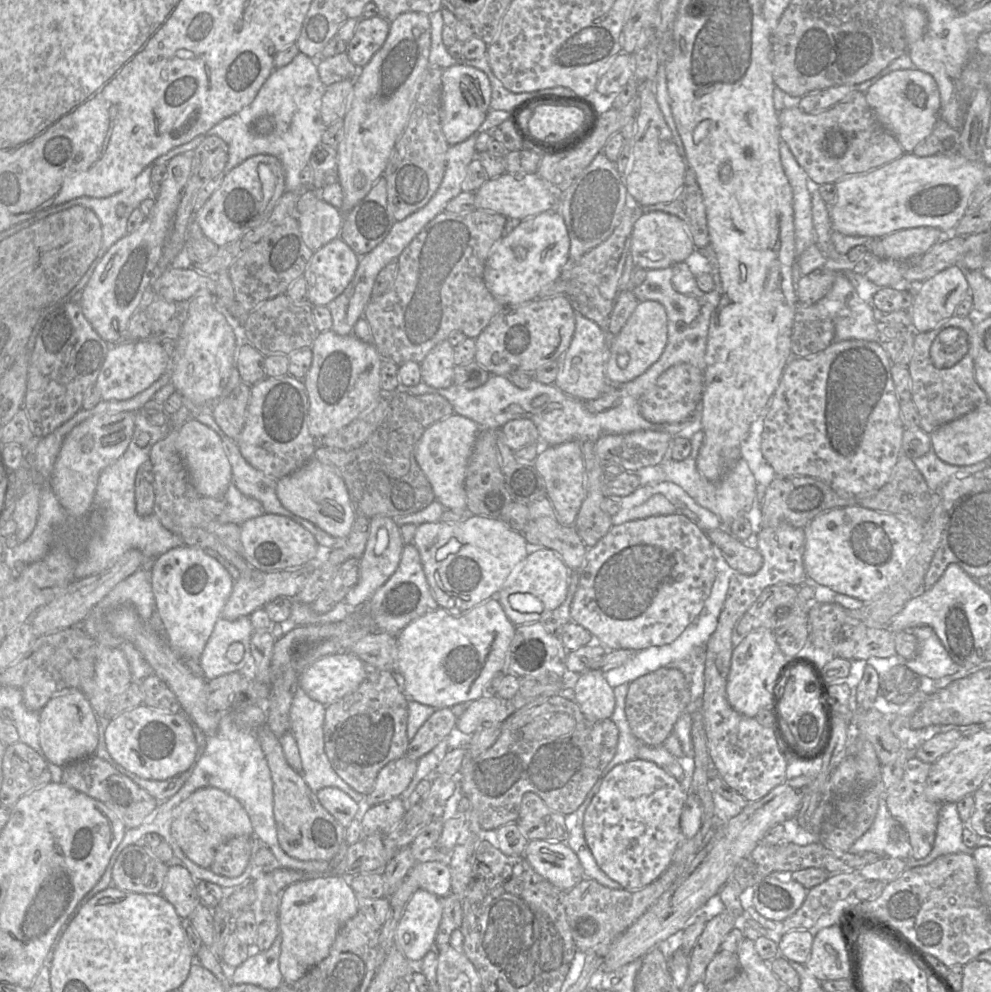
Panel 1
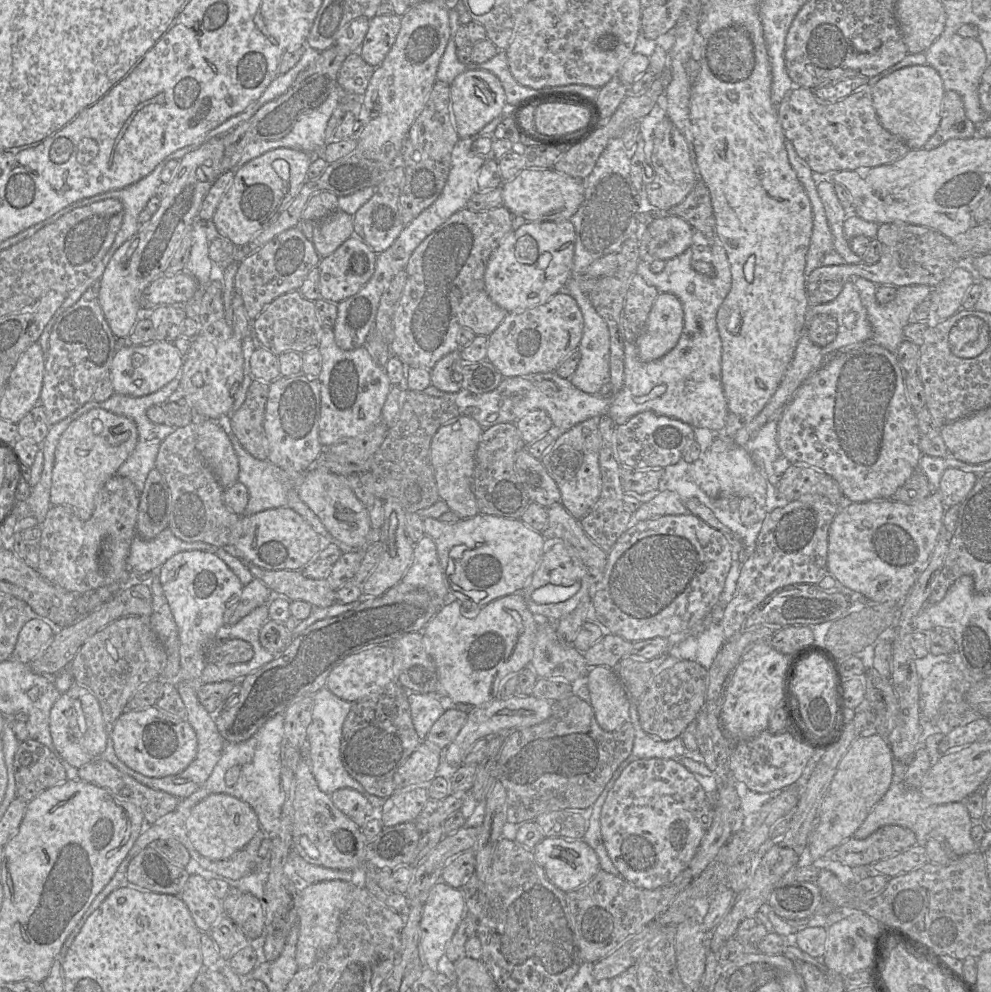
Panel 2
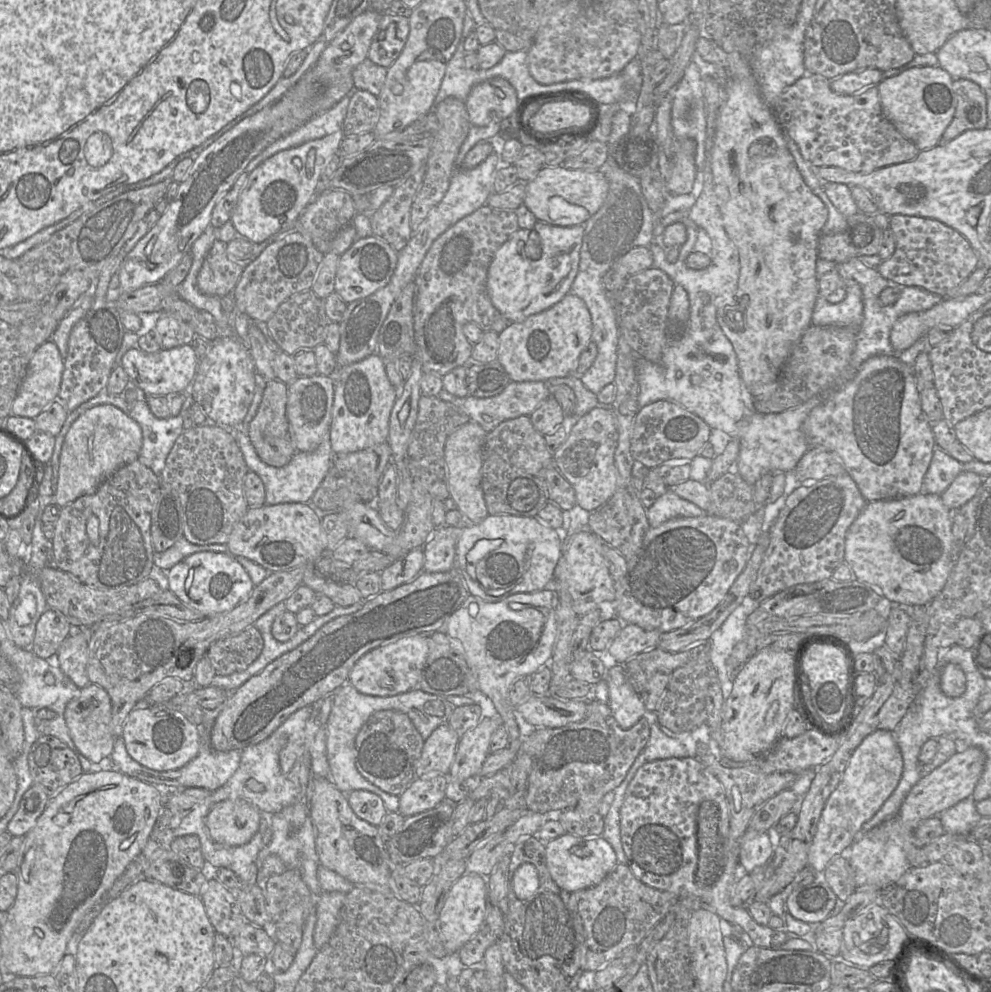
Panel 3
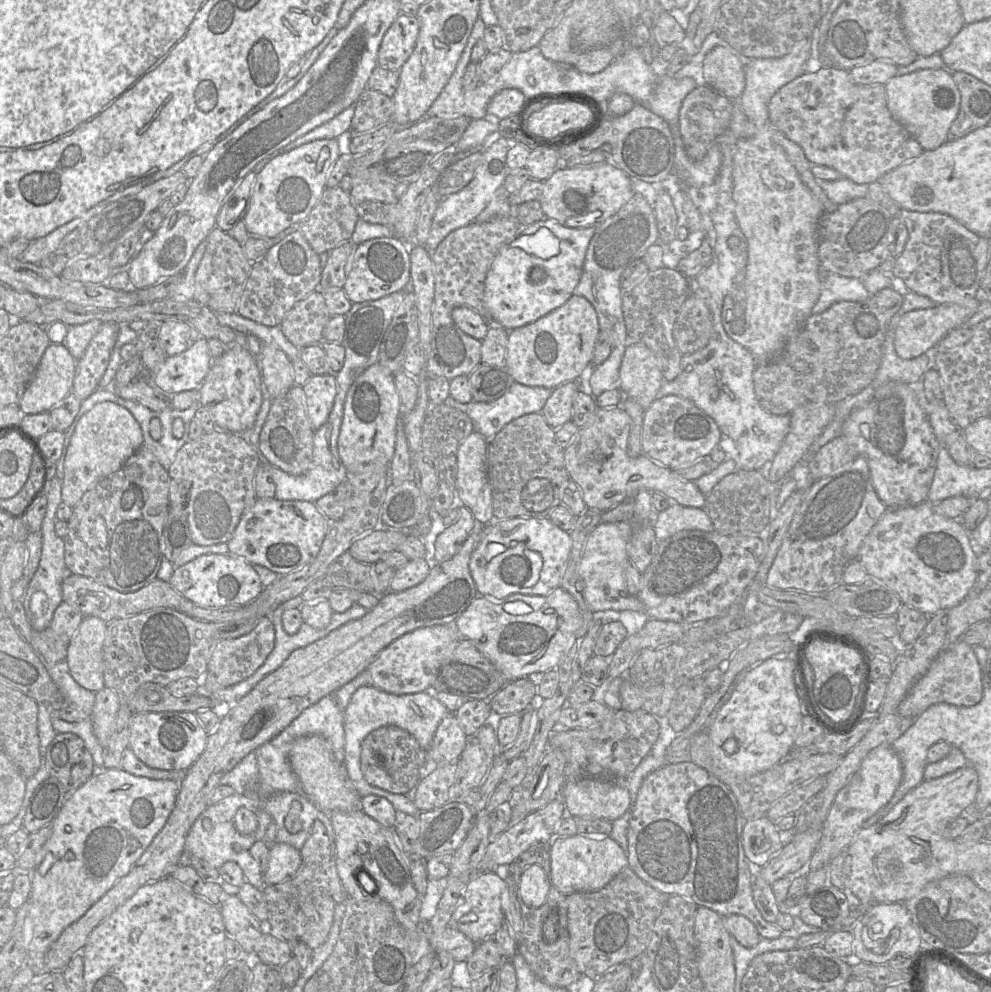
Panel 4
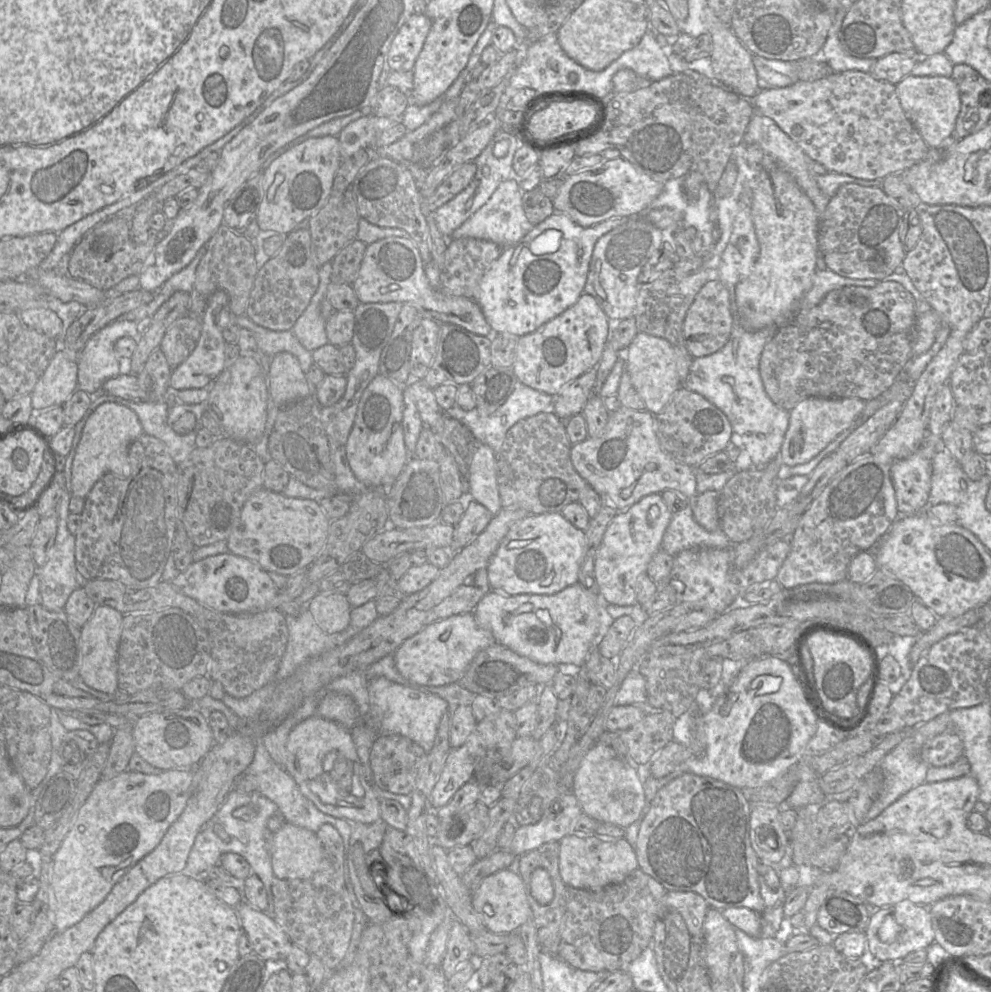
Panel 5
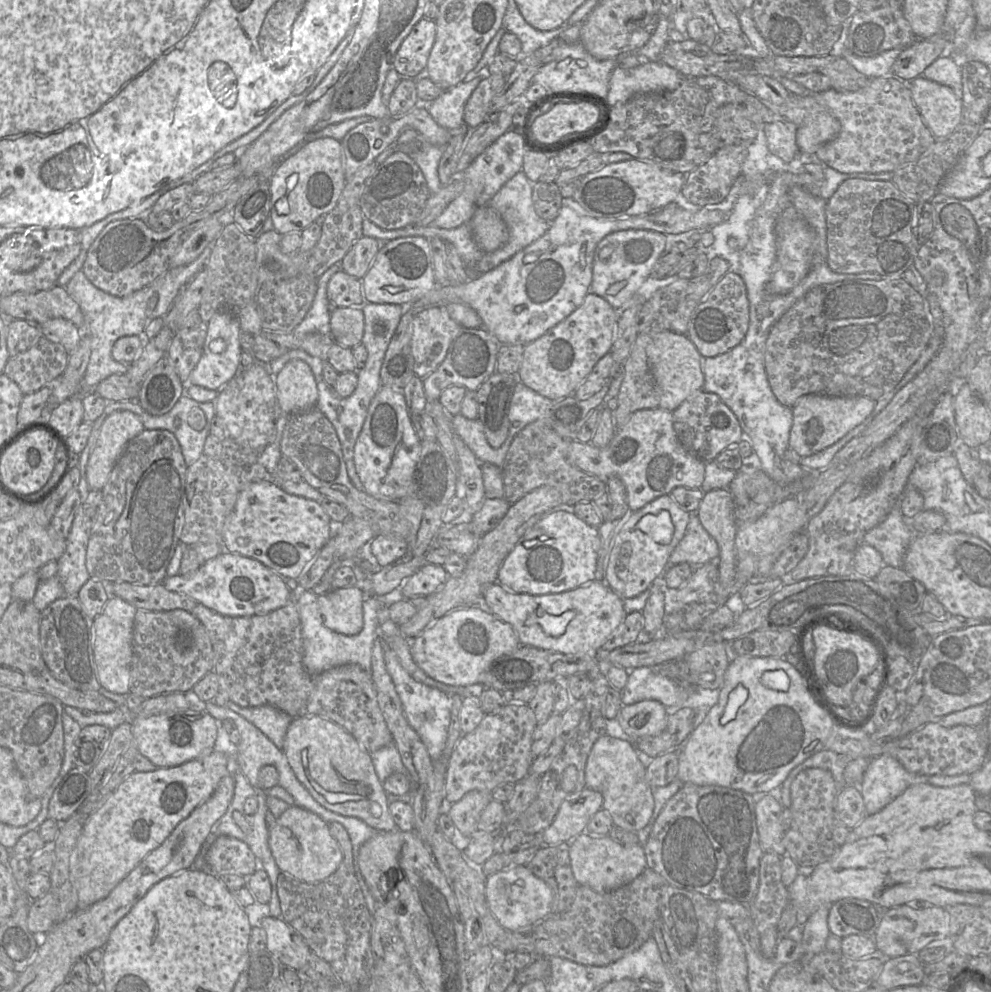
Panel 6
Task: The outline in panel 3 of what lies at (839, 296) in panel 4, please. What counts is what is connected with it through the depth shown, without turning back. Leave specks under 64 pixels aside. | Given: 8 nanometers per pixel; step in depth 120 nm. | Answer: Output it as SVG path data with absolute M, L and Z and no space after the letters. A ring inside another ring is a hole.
M851 278L844 279L845 298L836 304L819 295L812 313L811 324L815 326L859 327L863 319L863 294L860 285Z

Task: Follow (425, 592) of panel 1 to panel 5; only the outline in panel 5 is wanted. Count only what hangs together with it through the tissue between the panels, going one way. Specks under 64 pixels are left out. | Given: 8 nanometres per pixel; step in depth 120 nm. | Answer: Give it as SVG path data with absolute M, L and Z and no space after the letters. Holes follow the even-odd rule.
M472 500L461 520L455 525L451 552L457 552L482 533L494 515L482 504Z

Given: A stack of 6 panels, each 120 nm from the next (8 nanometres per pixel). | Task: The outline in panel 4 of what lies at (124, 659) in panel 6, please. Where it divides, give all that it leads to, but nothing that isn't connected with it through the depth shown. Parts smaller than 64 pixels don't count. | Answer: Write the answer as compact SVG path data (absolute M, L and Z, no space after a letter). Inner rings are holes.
M96 616L84 617L67 646L69 673L80 686L93 692L105 687L103 643L107 624Z

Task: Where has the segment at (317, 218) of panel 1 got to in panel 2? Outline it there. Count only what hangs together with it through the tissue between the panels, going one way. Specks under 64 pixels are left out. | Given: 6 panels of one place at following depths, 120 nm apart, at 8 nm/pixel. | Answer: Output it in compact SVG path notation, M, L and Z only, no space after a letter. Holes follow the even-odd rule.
M338 209L315 223L312 243L318 254L326 257L352 236L354 236L353 216Z

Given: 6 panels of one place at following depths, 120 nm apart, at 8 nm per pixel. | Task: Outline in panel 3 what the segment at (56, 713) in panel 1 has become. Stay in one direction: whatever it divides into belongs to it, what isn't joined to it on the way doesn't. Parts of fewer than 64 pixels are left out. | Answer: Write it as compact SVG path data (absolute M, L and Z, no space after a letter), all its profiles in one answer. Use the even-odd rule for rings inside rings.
M89 683L80 694L70 700L64 711L64 719L76 750L92 763L110 757L114 747L112 733L112 705L108 693L100 686Z

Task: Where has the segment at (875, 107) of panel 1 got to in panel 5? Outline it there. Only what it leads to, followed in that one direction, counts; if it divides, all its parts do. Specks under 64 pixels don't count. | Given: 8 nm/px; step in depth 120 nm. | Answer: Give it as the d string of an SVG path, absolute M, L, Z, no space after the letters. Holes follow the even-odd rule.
M908 75L896 84L904 114L929 148L937 148L952 138L961 102L958 85L951 77Z

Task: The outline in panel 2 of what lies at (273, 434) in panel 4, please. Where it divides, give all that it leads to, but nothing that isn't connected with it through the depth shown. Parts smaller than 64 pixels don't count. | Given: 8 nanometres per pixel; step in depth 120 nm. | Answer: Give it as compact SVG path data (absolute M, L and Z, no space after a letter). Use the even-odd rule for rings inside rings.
M254 379L245 401L229 415L233 434L242 447L258 460L268 460L270 447L264 430L264 418L270 383Z

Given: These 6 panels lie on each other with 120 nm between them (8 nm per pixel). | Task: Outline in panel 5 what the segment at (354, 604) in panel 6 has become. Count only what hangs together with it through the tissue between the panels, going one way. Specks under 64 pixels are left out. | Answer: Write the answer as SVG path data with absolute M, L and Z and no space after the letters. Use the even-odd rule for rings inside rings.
M318 594L305 607L311 612L320 629L327 634L341 632L350 623L352 607L345 594Z

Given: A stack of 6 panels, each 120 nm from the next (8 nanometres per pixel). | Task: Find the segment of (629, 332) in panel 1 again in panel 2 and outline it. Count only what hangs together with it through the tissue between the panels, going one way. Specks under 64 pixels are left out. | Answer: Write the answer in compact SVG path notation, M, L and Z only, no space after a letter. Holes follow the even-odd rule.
M659 293L635 345L642 361L654 361L671 351L683 331L682 304L672 293Z

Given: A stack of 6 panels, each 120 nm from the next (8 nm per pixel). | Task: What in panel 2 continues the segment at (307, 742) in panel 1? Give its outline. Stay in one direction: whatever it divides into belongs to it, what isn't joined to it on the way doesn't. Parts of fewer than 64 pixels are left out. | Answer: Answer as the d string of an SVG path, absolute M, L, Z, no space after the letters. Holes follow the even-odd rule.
M326 687L321 688L313 695L312 720L307 729L307 742L309 745L309 763L312 774L319 789L325 794L332 794L338 789L351 786L362 794L373 806L372 818L381 819L382 807L388 798L380 798L369 794L364 787L356 781L344 768L340 756L340 742L343 723L351 709L351 702L345 701L333 694Z

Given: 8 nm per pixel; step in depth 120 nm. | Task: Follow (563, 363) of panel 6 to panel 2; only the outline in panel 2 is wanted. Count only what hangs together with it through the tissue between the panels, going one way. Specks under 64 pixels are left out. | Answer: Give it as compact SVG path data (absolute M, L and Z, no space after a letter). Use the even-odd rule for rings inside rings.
M561 290L545 303L508 313L488 336L487 357L503 377L555 372L562 361L579 347L584 318L576 300Z

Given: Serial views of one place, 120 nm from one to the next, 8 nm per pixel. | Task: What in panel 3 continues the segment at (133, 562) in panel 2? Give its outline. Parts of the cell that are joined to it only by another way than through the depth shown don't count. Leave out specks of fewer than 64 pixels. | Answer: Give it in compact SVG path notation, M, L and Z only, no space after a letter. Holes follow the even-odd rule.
M182 537L167 550L163 552L155 552L153 563L155 566L168 571L187 556L197 552L227 553L228 550L226 544L196 545Z

